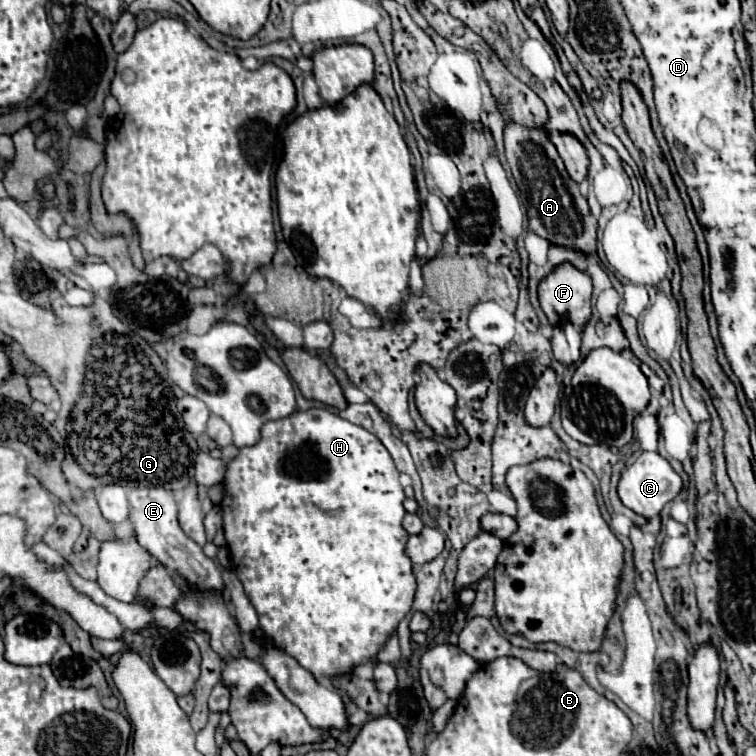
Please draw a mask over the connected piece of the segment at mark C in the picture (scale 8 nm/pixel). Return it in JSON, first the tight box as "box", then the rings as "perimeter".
{"box":[618,451,682,519],"perimeter":[[[644,451],[630,467],[624,469],[620,483],[618,483],[618,497],[628,509],[650,519],[650,517],[658,515],[662,511],[662,507],[680,493],[680,489],[682,489],[682,479],[670,467],[670,463],[664,457],[660,457],[658,453]]]}

